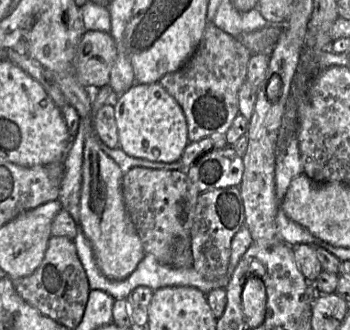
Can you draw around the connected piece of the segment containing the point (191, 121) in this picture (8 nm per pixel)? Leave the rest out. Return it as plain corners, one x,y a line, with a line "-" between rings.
208,22
196,51
186,64
158,81
181,106
187,121
189,142
226,134
239,114
238,91
247,80
251,56
252,53
236,37

